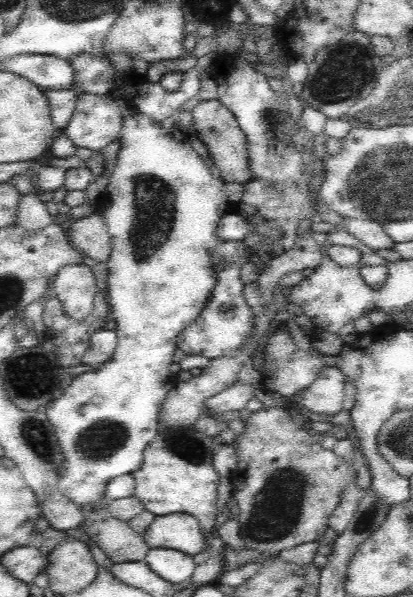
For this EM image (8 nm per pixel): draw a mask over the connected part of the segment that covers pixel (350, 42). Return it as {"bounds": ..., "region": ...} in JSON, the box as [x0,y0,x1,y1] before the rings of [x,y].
{"bounds":[301,30,385,118],"region":[[[359,30],[349,32],[340,42],[331,44],[314,53],[308,62],[308,77],[301,85],[301,98],[327,118],[339,118],[355,102],[366,99],[379,82],[385,62],[375,53],[370,37]]]}

